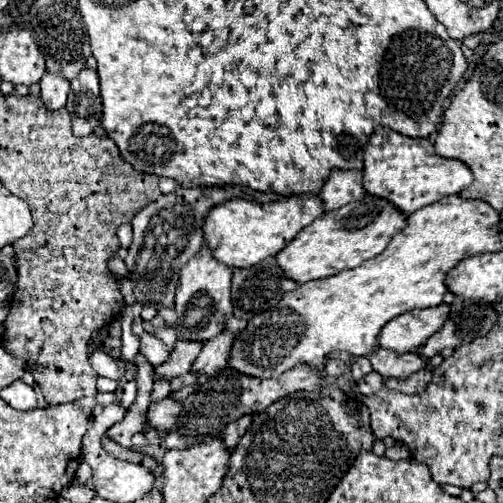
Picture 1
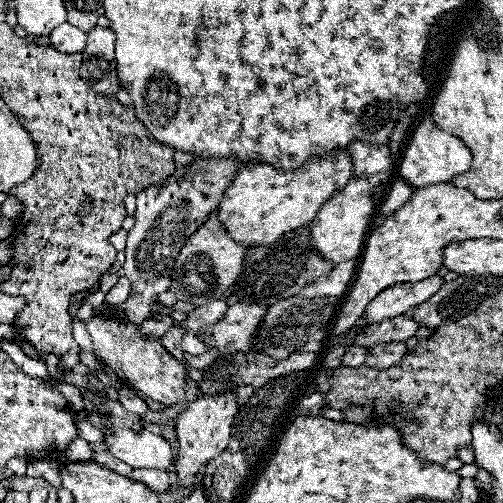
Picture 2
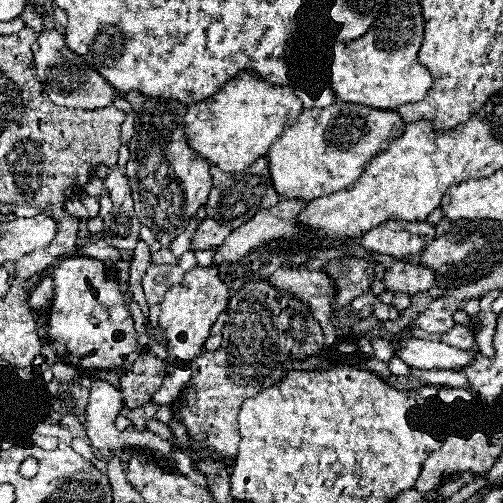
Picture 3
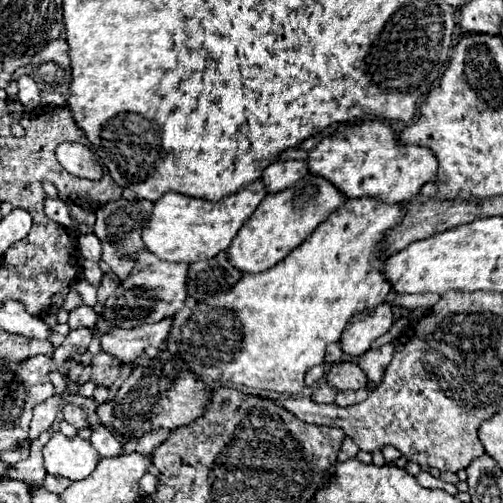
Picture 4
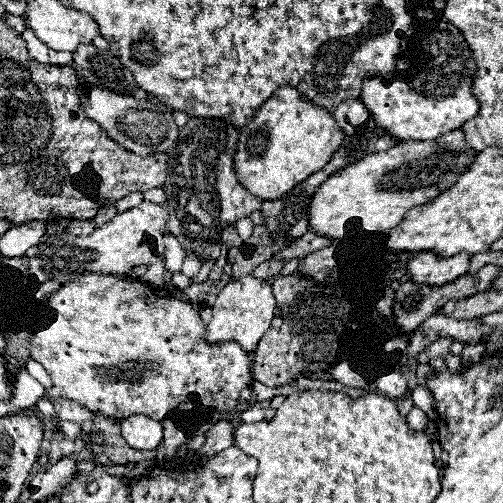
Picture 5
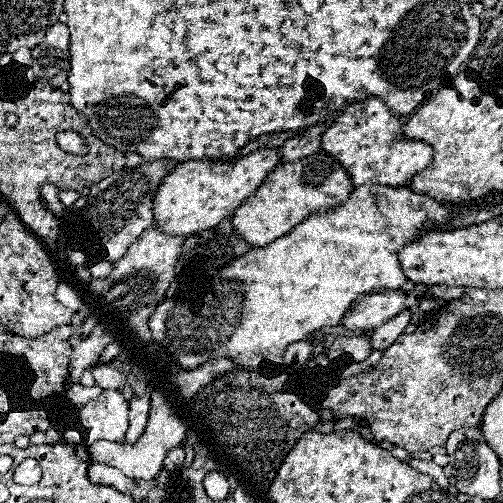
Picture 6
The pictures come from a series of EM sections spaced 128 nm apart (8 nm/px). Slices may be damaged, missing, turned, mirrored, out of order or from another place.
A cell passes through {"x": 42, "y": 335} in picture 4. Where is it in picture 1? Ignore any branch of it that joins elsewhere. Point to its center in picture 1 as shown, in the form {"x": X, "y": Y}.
{"x": 105, "y": 365}

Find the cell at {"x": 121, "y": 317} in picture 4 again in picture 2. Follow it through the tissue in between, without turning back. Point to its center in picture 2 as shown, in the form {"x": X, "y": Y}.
{"x": 204, "y": 271}

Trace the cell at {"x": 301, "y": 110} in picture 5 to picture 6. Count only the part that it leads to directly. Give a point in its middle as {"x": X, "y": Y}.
{"x": 197, "y": 195}

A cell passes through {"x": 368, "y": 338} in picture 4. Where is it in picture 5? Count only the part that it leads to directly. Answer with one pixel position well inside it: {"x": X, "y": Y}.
{"x": 427, "y": 267}

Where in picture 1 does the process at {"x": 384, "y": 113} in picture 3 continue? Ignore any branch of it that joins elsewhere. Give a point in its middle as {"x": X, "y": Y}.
{"x": 341, "y": 240}

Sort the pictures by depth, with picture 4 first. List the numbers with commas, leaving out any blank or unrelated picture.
4, 6, 1, 2, 3, 5

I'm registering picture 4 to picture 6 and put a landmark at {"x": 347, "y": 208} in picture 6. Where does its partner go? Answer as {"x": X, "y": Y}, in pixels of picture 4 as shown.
{"x": 354, "y": 220}

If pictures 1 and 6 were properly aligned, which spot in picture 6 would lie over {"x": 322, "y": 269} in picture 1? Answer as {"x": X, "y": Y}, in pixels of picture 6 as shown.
{"x": 291, "y": 225}

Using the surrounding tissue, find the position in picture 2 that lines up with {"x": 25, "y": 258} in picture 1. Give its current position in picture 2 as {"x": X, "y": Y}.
{"x": 29, "y": 213}

